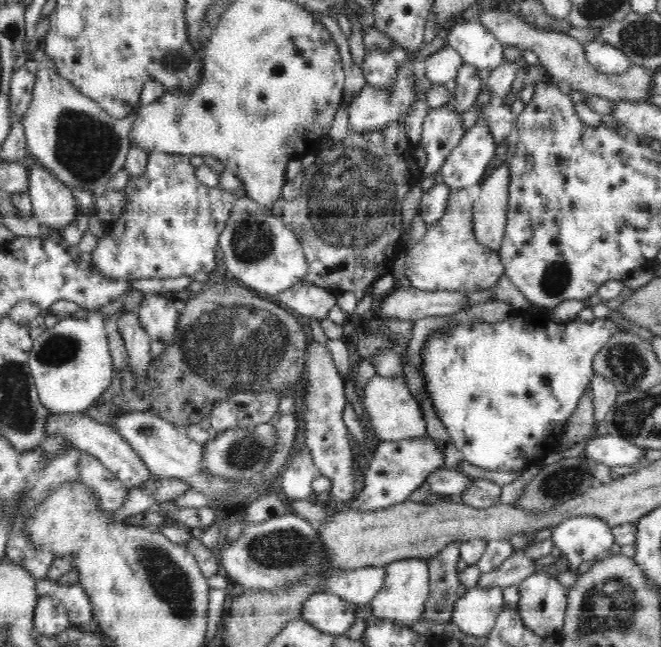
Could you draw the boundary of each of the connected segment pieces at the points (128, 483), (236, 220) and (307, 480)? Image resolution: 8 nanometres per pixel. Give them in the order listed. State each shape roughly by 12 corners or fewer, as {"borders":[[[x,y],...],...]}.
{"borders":[[[85,412],[51,413],[62,436],[98,458],[126,489],[151,489],[151,471],[114,428]],[[236,199],[219,247],[230,276],[277,295],[302,245],[271,209]],[[302,446],[280,476],[286,500],[310,500],[321,474]]]}

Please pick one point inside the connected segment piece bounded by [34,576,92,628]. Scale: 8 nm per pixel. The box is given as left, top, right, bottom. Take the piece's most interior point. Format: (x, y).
(72, 597)

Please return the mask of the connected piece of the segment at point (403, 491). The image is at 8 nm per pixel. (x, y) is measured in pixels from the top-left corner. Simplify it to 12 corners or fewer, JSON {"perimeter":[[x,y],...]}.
{"perimeter":[[427,434],[380,441],[352,508],[404,500],[444,458]]}

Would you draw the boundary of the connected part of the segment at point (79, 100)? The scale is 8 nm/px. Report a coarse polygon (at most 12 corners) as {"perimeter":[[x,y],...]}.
{"perimeter":[[45,60],[22,120],[27,152],[62,185],[106,192],[134,116],[110,116]]}

